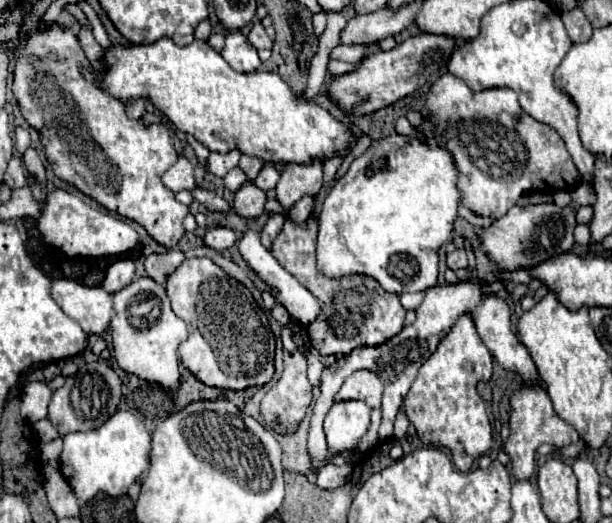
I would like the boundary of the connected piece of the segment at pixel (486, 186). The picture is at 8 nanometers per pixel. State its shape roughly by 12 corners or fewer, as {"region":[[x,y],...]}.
{"region":[[444,73],[426,95],[462,205],[500,219],[580,183],[512,89]]}

